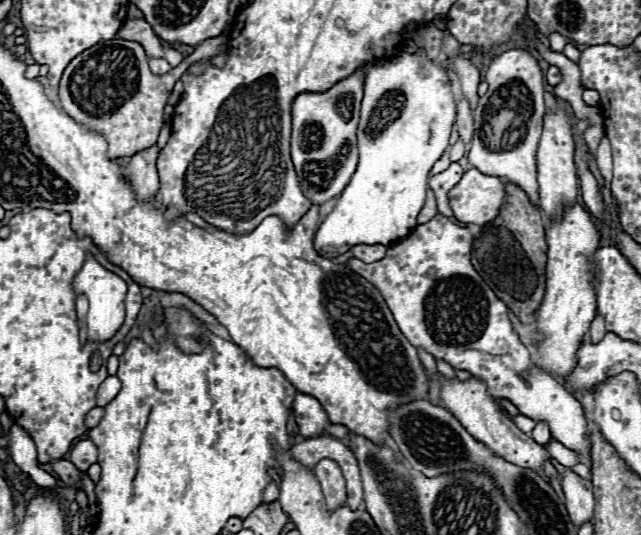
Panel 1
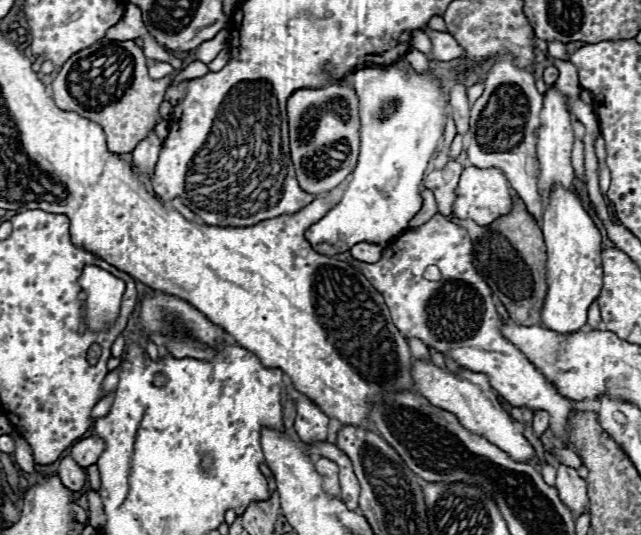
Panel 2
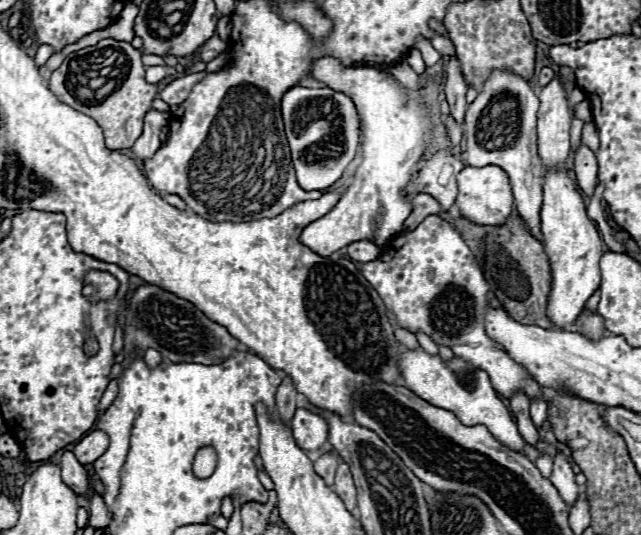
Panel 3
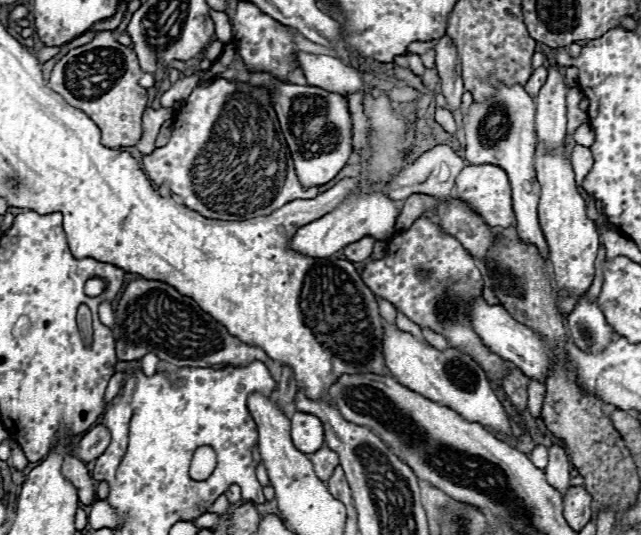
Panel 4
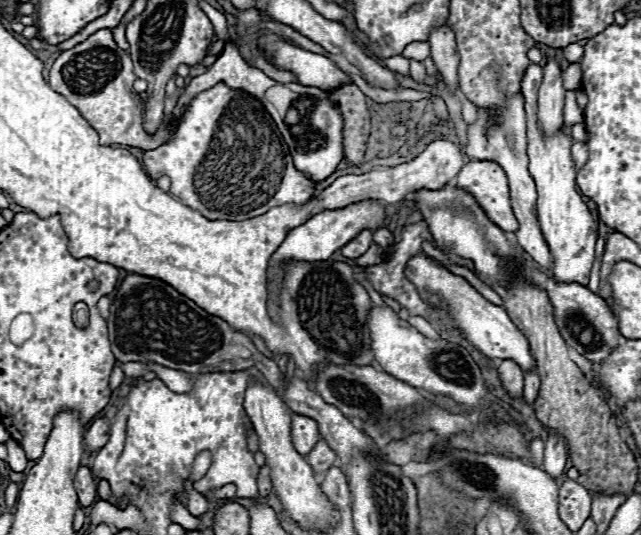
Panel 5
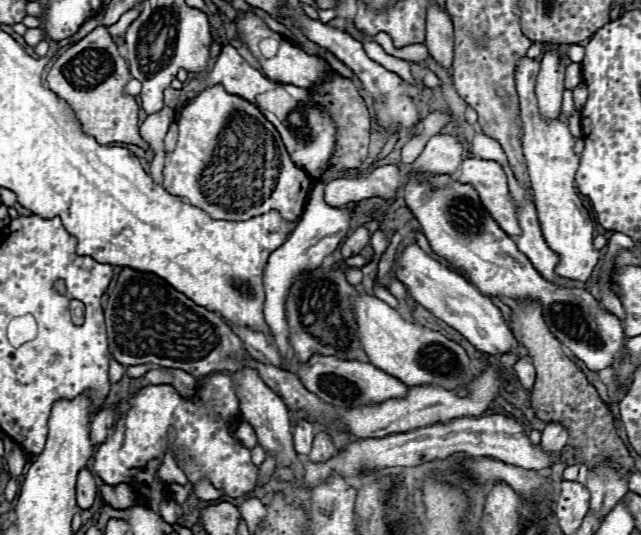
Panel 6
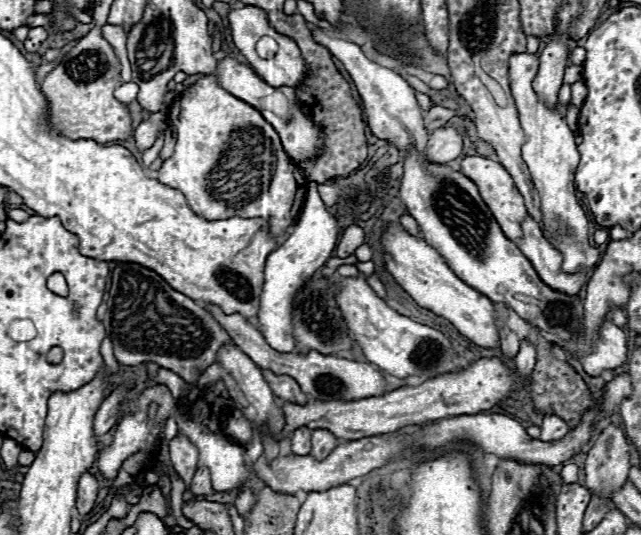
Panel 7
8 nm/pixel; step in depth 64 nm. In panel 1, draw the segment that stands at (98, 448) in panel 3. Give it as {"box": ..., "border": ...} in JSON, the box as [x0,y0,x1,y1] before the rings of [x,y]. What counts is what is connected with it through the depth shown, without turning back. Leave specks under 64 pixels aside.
{"box":[68,440,98,472],"border":[[[80,440],[70,452],[68,452],[70,462],[78,466],[80,472],[86,472],[94,462],[98,462],[98,446],[90,440]]]}

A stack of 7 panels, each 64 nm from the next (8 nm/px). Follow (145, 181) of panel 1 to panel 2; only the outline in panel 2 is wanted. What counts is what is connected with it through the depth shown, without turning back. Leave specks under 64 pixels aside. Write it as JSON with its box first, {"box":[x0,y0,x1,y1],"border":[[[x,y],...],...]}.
{"box":[132,130,162,178],"border":[[[150,130],[150,134],[144,140],[140,140],[138,146],[132,150],[132,164],[140,178],[150,178],[160,148],[162,148],[162,140],[156,136],[154,130]]]}

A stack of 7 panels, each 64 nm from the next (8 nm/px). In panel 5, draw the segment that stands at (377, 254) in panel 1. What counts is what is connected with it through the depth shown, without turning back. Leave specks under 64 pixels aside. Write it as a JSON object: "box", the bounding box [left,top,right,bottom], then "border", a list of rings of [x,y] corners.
{"box":[340,230,372,258],"border":[[[362,230],[356,238],[352,238],[346,246],[342,246],[340,250],[342,250],[342,254],[346,256],[346,258],[358,258],[358,256],[362,256],[368,248],[372,246],[372,232],[370,230]]]}

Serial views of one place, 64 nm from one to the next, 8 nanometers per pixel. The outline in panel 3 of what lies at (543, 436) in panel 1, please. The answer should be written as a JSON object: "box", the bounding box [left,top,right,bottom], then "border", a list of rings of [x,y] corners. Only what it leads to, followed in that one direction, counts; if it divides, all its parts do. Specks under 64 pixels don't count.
{"box":[530,398,548,426],"border":[[[534,398],[534,400],[530,400],[530,416],[532,416],[532,422],[536,424],[536,426],[542,426],[542,422],[548,418],[548,414],[546,414],[546,400],[542,400],[542,398]]]}

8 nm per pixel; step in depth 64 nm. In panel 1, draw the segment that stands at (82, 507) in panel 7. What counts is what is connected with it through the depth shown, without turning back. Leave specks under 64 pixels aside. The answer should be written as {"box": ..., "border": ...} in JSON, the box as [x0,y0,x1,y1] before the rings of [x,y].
{"box":[52,460,82,488],"border":[[[54,460],[52,462],[54,472],[58,474],[58,478],[68,486],[68,488],[78,488],[80,480],[82,480],[82,472],[70,462],[70,460]]]}

